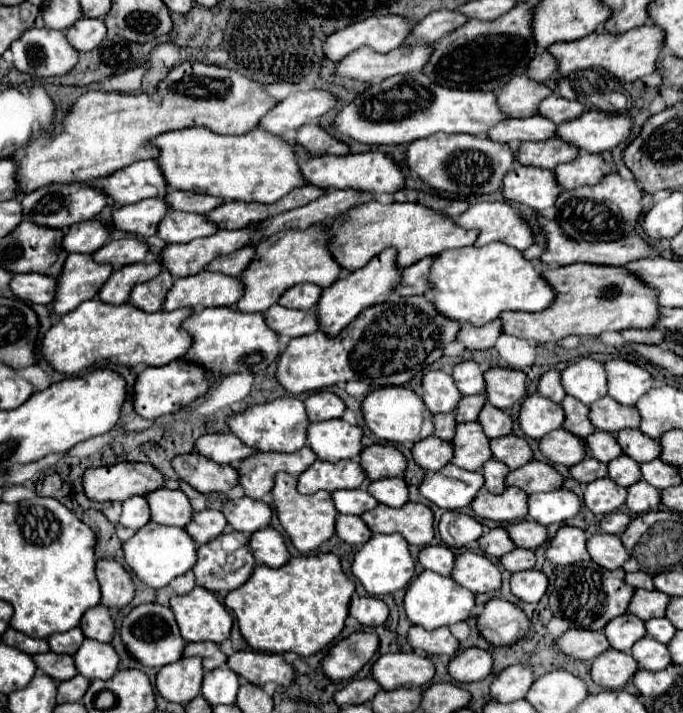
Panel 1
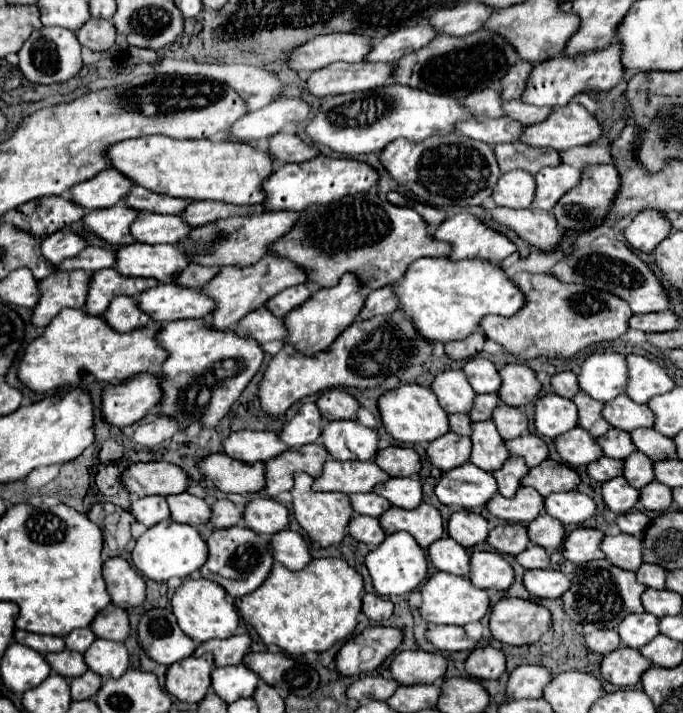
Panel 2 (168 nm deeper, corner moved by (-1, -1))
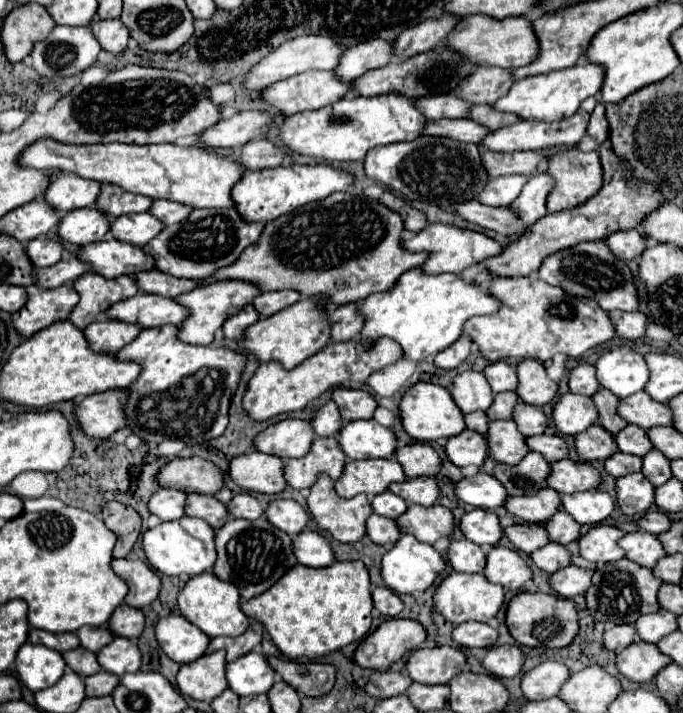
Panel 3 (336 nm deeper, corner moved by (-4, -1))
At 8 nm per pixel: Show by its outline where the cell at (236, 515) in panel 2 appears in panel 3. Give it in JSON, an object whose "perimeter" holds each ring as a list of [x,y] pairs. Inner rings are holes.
{"perimeter":[[[238,494],[228,504],[228,514],[232,518],[244,518],[244,520],[258,520],[264,514],[264,506],[250,494]]]}

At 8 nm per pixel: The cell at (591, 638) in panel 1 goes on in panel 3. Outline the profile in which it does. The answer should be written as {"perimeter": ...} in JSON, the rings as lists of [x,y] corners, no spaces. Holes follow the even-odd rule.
{"perimeter":[[[622,624],[622,626],[612,626],[604,632],[604,648],[620,652],[626,646],[630,646],[636,640],[636,630],[634,626]]]}

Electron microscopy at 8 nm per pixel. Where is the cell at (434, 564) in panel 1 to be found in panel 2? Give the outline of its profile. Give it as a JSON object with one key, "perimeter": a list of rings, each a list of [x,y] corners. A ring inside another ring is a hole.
{"perimeter":[[[441,538],[429,546],[429,558],[441,572],[455,576],[469,576],[471,552],[457,544],[453,538]]]}

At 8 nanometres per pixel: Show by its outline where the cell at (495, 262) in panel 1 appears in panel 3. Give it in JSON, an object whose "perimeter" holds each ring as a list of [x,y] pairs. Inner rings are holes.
{"perimeter":[[[418,266],[404,272],[390,290],[370,294],[360,304],[360,312],[366,316],[360,338],[366,346],[372,346],[372,342],[380,336],[394,338],[402,346],[404,358],[424,360],[454,344],[462,336],[468,318],[496,314],[498,310],[498,298],[494,298],[488,290],[482,290],[478,284],[464,280],[458,274],[426,274]]]}

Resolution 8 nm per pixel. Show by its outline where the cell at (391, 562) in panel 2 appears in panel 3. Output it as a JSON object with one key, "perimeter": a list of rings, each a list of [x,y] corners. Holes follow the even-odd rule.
{"perimeter":[[[402,534],[400,540],[384,554],[382,558],[382,580],[384,584],[394,590],[396,594],[420,594],[426,588],[430,588],[436,580],[436,576],[442,572],[444,562],[440,552],[436,552],[430,544],[418,542],[410,534]]]}

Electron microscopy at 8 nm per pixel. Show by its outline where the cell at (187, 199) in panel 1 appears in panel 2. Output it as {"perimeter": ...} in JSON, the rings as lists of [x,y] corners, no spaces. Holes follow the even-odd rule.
{"perimeter":[[[133,186],[129,194],[123,198],[127,206],[131,206],[137,212],[155,212],[155,214],[179,214],[187,208],[191,200],[183,198],[171,198],[163,194],[155,194],[149,190],[143,190],[141,186]]]}

